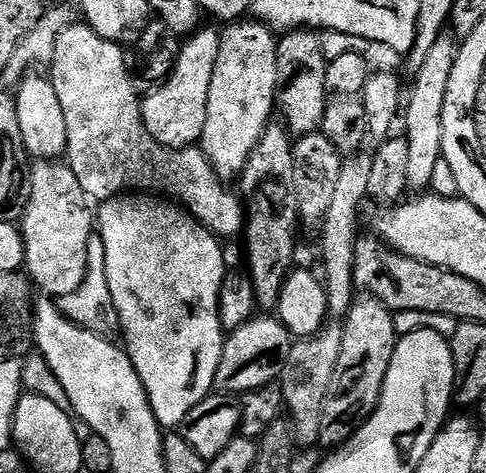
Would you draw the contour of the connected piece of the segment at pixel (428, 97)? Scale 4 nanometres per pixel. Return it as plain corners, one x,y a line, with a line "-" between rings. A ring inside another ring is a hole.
445,32
439,37
437,44
433,44
429,56
425,56
425,64
421,64
421,68
414,71
413,74
415,83
412,84
411,94
409,90
409,97
405,102
405,118
407,114
405,137
409,144
409,180
407,184
415,192
423,192
430,187
433,172
437,168
437,164
443,161
445,92
449,92
449,76
453,72
456,53
456,39
450,33

